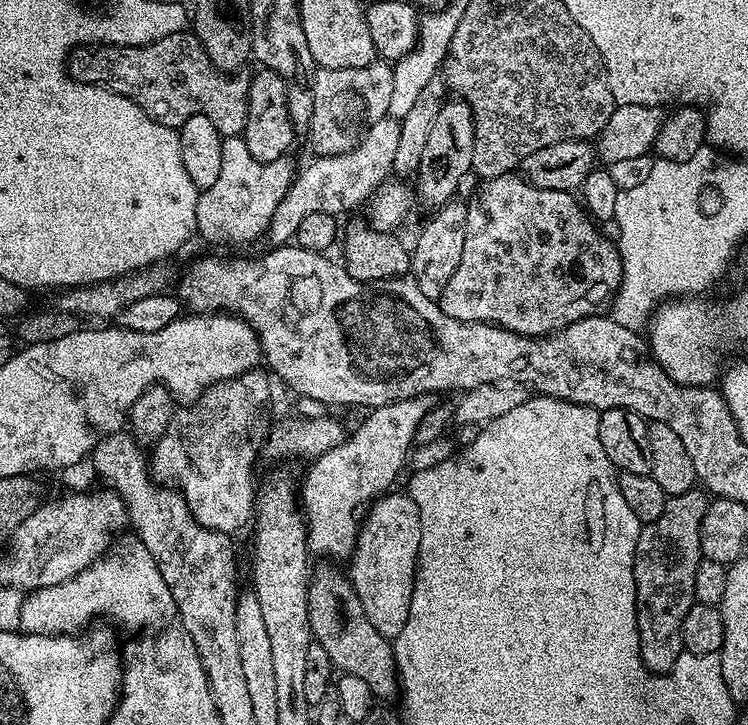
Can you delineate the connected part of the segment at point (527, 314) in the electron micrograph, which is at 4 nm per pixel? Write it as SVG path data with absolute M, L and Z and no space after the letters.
M509 174L490 178L479 185L481 188L473 194L472 200L467 201L468 217L466 218L466 243L462 245L462 262L458 262L458 270L454 270L450 282L446 282L446 290L442 290L439 298L440 309L450 318L461 320L467 324L495 324L497 328L505 328L516 332L519 336L535 336L543 338L551 336L553 332L561 332L566 326L578 322L587 316L603 313L611 305L616 291L622 282L622 262L620 261L620 249L612 244L599 232L597 221L588 215L582 207L581 201L571 192L559 192L558 190L542 190L524 179L520 174Z

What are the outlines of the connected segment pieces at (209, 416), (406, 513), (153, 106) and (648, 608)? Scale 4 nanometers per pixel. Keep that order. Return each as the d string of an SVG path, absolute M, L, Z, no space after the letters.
M260 370L243 372L242 375L236 376L232 380L223 380L220 384L214 384L205 390L203 396L191 405L187 410L177 411L172 417L172 427L160 441L155 445L156 453L150 456L150 475L157 484L161 486L175 486L184 501L187 502L188 508L192 511L192 516L204 528L209 528L211 532L222 532L225 534L236 534L239 528L249 527L250 521L254 516L254 505L258 495L257 487L252 486L252 471L256 468L256 455L261 455L262 449L266 444L266 437L270 431L270 419L268 420L268 380L269 377L263 376Z
M385 494L367 509L360 525L356 550L350 557L352 589L358 594L378 634L395 638L402 634L416 585L416 563L420 553L422 522L418 506L407 494Z
M191 30L170 34L166 38L142 46L122 46L121 48L115 46L81 46L75 48L68 55L66 71L79 84L93 84L99 88L105 87L104 76L117 76L120 79L120 84L115 85L115 92L133 100L146 115L167 128L178 130L186 122L186 118L194 118L195 116L210 118L210 122L214 122L218 126L224 126L228 120L226 132L230 136L241 135L246 126L249 77L244 76L244 74L227 76L217 70L214 62L210 62L202 42Z
M699 487L691 488L686 494L669 496L662 518L643 525L640 529L640 537L636 543L636 553L634 554L636 613L640 627L640 656L650 672L661 674L669 672L678 662L680 653L684 651L682 622L686 622L686 614L696 603L694 578L698 574L698 566L702 559L700 531L702 530L702 518L706 514L709 503L709 497Z

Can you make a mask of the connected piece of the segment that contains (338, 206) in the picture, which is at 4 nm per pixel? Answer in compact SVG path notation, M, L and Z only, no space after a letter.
M387 116L371 125L355 147L347 152L327 154L310 163L293 179L287 193L279 200L266 233L271 245L287 245L298 230L299 223L309 214L340 216L371 199L373 193L385 183L392 171L392 160L400 137L399 123Z

